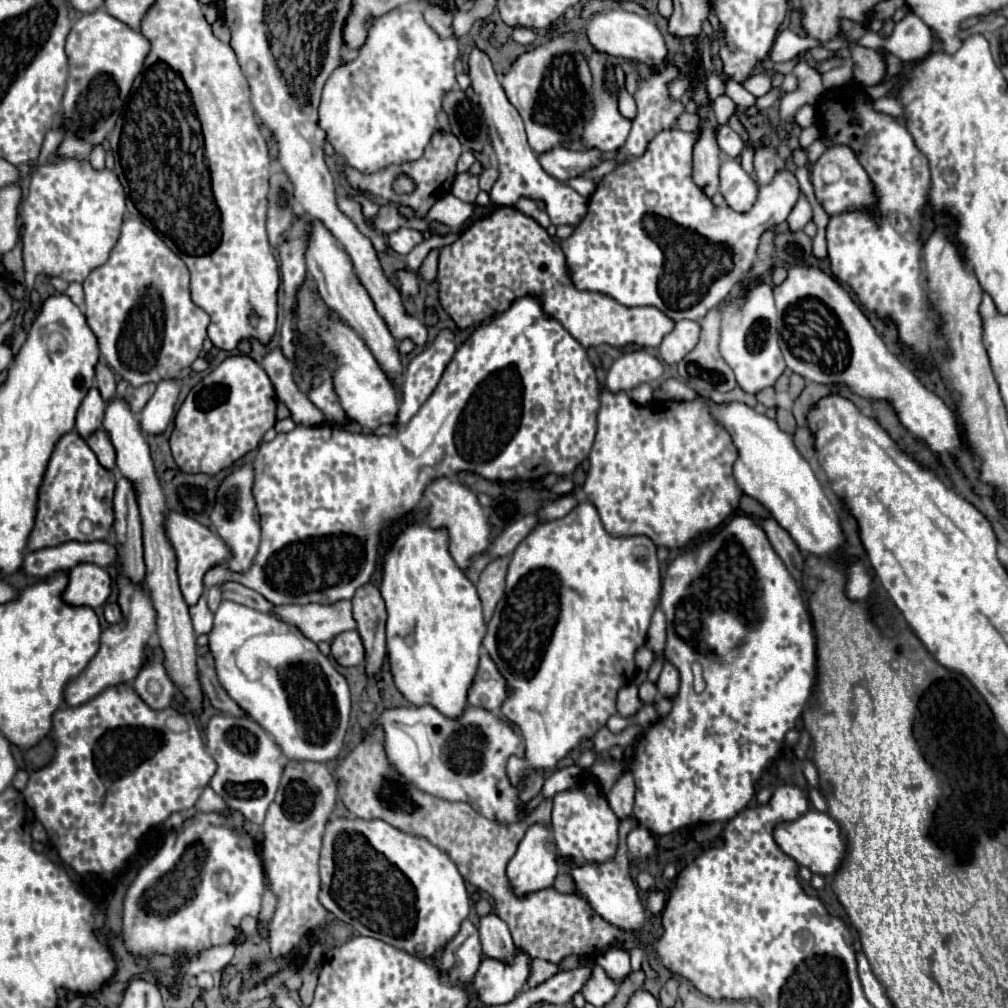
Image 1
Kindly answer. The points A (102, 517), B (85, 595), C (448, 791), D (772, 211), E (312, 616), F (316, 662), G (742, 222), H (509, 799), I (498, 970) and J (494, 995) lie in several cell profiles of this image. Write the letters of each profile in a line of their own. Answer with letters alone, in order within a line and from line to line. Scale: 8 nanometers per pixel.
A
B
C H
D G
E
F
I J

